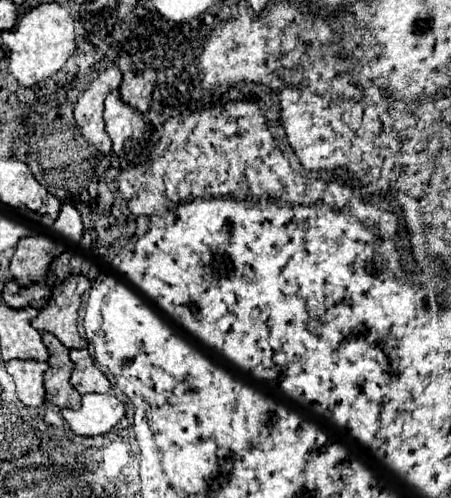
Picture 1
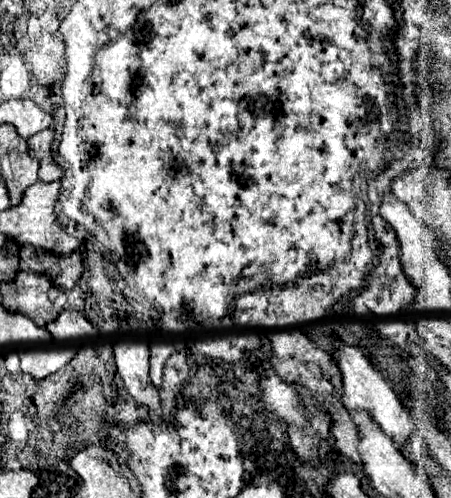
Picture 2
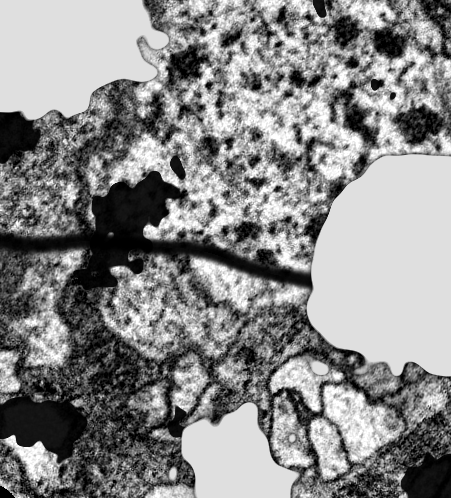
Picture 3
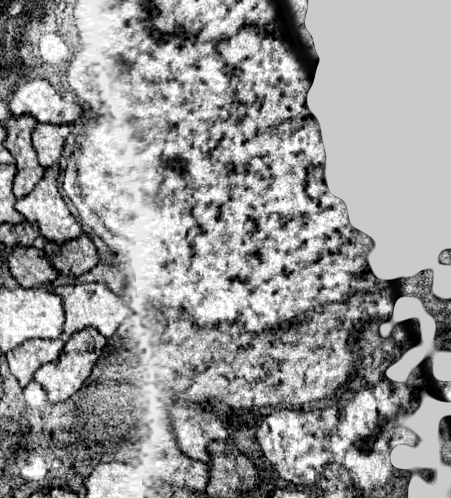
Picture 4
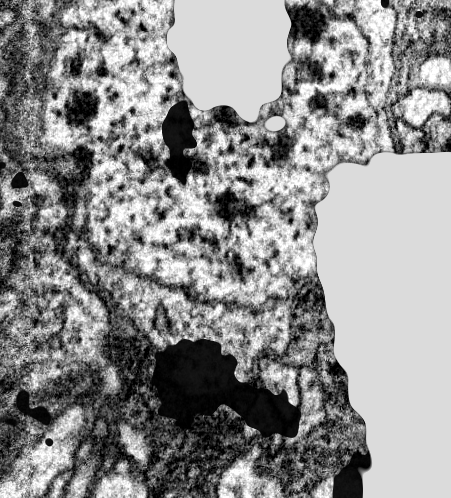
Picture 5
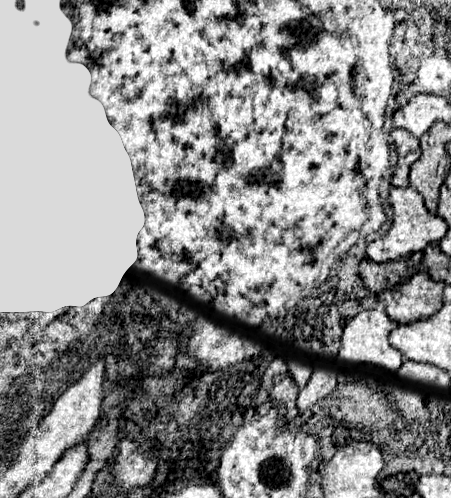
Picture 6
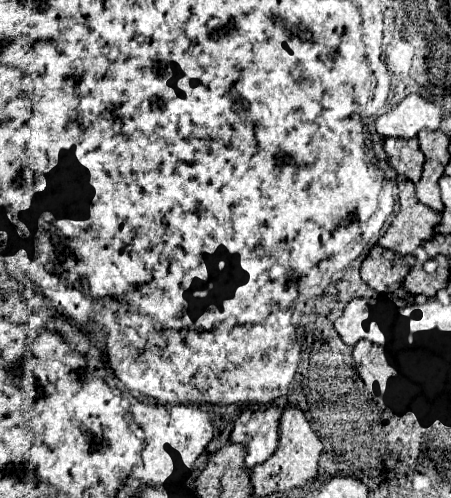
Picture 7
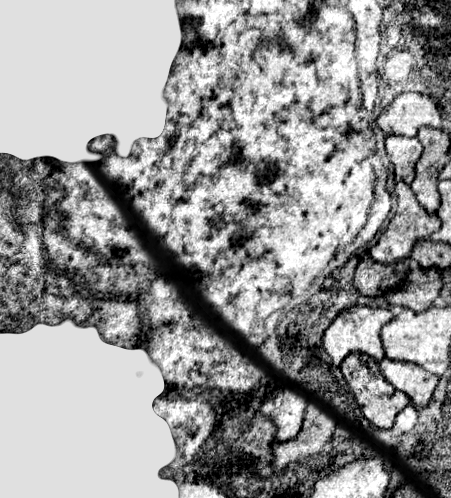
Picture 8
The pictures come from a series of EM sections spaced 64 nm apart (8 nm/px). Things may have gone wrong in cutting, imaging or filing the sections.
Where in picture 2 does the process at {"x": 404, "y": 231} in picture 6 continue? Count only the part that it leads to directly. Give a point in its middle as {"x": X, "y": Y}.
{"x": 33, "y": 222}

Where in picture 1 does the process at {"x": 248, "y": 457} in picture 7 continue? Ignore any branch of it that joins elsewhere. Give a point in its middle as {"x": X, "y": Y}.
{"x": 122, "y": 121}

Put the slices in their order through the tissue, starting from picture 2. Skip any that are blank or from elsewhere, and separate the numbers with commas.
2, 6, 5, 3, 1, 8, 4, 7

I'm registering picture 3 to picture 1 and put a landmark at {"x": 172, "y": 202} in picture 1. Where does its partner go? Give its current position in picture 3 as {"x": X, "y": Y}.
{"x": 206, "y": 308}

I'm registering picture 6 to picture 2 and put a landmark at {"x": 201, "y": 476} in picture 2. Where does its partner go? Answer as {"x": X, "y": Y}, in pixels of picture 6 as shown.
{"x": 256, "y": 470}

